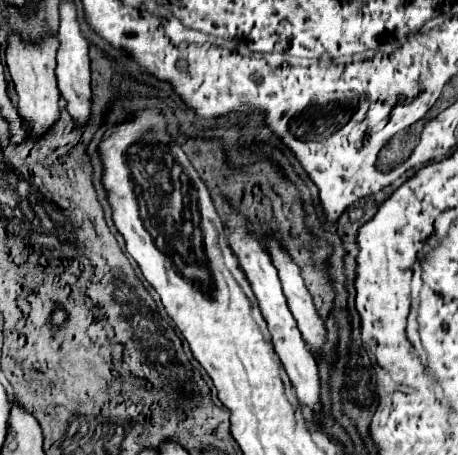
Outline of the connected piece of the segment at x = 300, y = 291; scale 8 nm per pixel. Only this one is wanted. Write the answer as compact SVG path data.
M270 240L268 248L272 252L272 262L278 270L284 296L288 300L290 312L294 314L294 318L298 322L302 338L306 340L306 344L310 348L320 348L324 342L324 334L326 334L324 322L320 320L320 316L312 304L312 296L308 294L308 290L304 286L298 266L292 262L288 252L278 242Z

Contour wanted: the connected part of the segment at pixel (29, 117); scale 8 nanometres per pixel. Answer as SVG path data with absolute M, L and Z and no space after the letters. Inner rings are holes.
M10 36L10 44L6 50L6 66L10 70L10 76L18 94L20 116L24 118L32 140L44 138L50 132L50 128L60 120L60 92L58 92L56 74L54 74L56 50L58 50L56 36L48 36L44 42L36 46L24 44L16 36Z

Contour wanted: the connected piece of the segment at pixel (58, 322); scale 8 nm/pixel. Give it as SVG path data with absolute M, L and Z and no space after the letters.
M54 306L54 310L50 312L50 318L48 318L48 322L54 326L54 328L62 328L64 324L66 324L66 320L68 320L68 314L64 312L64 308L62 306Z

